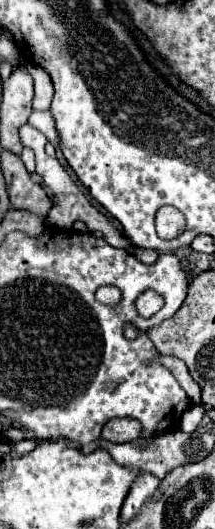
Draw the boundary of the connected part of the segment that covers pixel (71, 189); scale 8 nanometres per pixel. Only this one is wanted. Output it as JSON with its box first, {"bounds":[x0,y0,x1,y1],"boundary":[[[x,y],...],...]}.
{"bounds":[19,125,131,249],"boundary":[[[31,125],[21,127],[19,135],[21,135],[23,147],[33,149],[35,161],[37,161],[37,173],[43,177],[43,187],[47,187],[49,193],[51,193],[51,197],[55,199],[55,205],[51,207],[49,217],[47,217],[49,223],[51,223],[53,227],[59,227],[59,229],[71,229],[71,225],[73,225],[75,221],[83,221],[83,223],[87,225],[89,233],[93,233],[93,235],[97,235],[97,237],[105,237],[105,241],[107,241],[109,245],[113,245],[113,247],[129,249],[129,247],[131,247],[129,239],[125,239],[123,233],[119,233],[119,231],[107,221],[107,217],[105,217],[97,207],[91,205],[91,201],[89,201],[89,199],[83,195],[83,191],[75,185],[75,181],[65,173],[65,169],[61,167],[61,163],[59,163],[55,157],[49,157],[49,155],[45,153],[47,138],[42,133],[39,133],[37,129],[33,129]]]}

